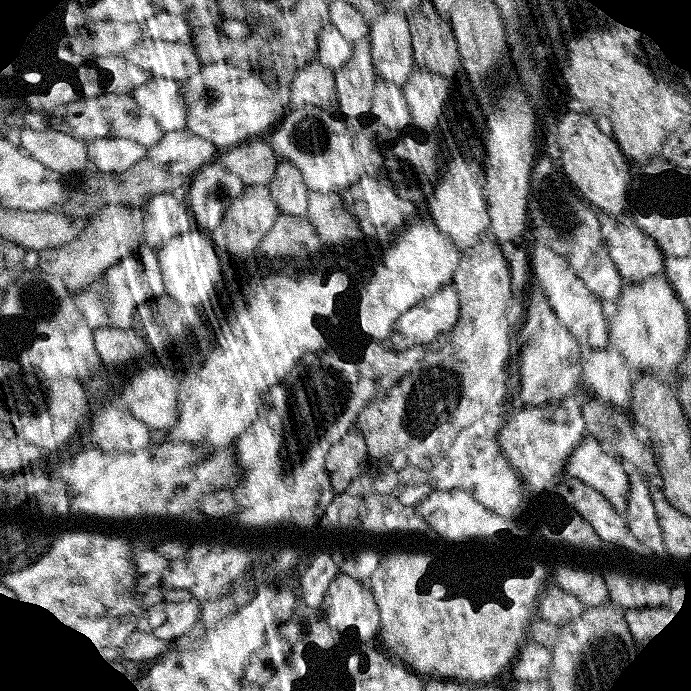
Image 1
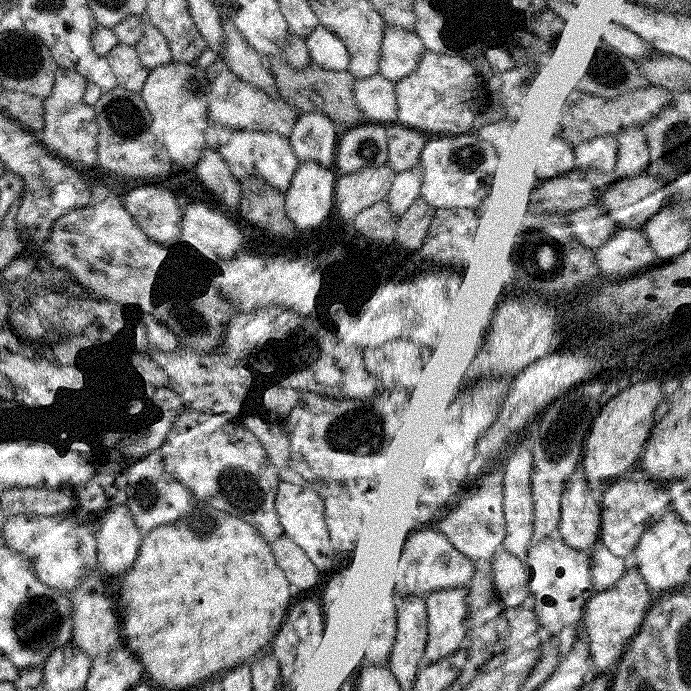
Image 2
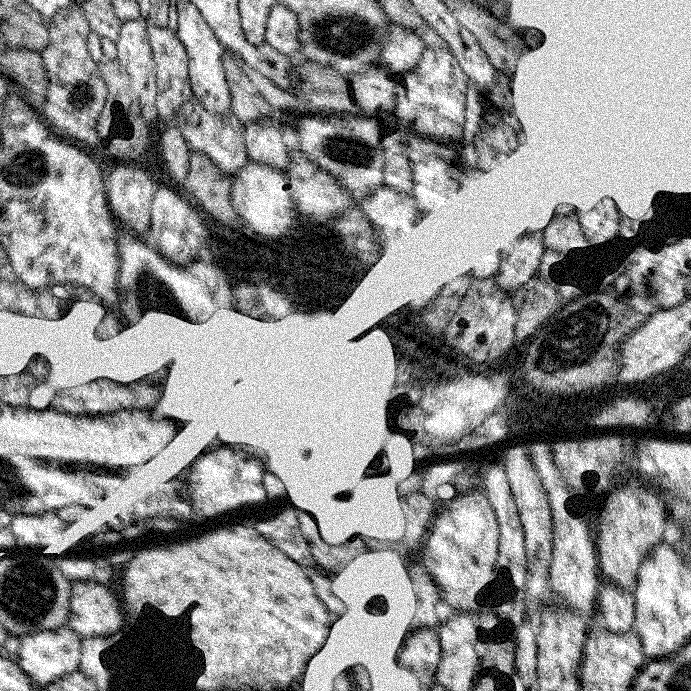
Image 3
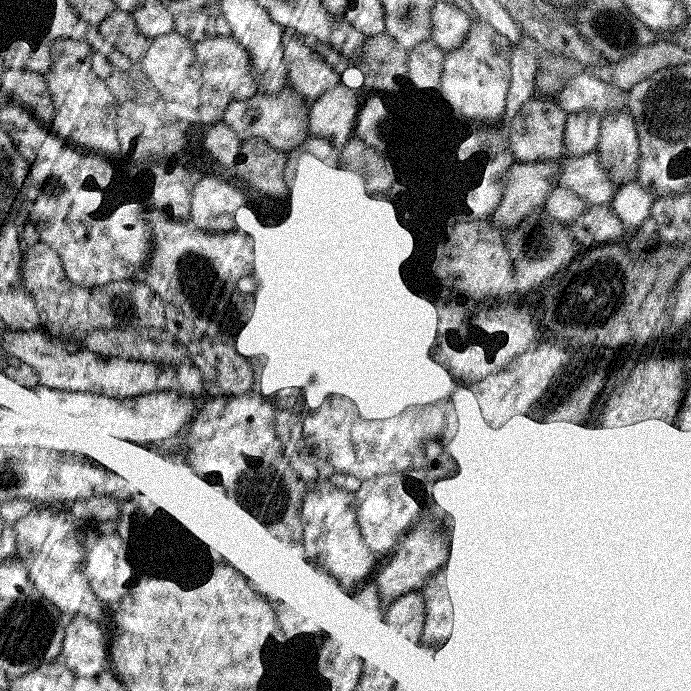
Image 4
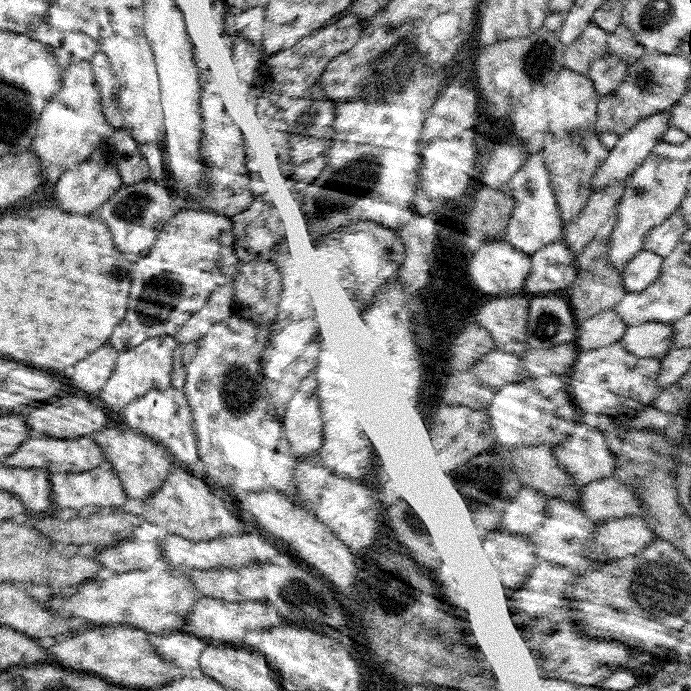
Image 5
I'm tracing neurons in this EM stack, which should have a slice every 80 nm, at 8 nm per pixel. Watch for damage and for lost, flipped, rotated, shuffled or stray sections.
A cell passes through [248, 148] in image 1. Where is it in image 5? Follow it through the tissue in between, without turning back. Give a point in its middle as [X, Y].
[557, 360]

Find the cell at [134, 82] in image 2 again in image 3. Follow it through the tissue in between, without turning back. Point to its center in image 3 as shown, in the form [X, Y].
[100, 11]

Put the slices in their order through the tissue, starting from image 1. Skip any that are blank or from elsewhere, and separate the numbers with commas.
1, 2, 5, 4, 3

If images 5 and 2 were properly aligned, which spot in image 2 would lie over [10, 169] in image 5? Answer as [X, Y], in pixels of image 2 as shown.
[87, 625]

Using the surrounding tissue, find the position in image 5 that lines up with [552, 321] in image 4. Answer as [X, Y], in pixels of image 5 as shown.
[361, 550]

